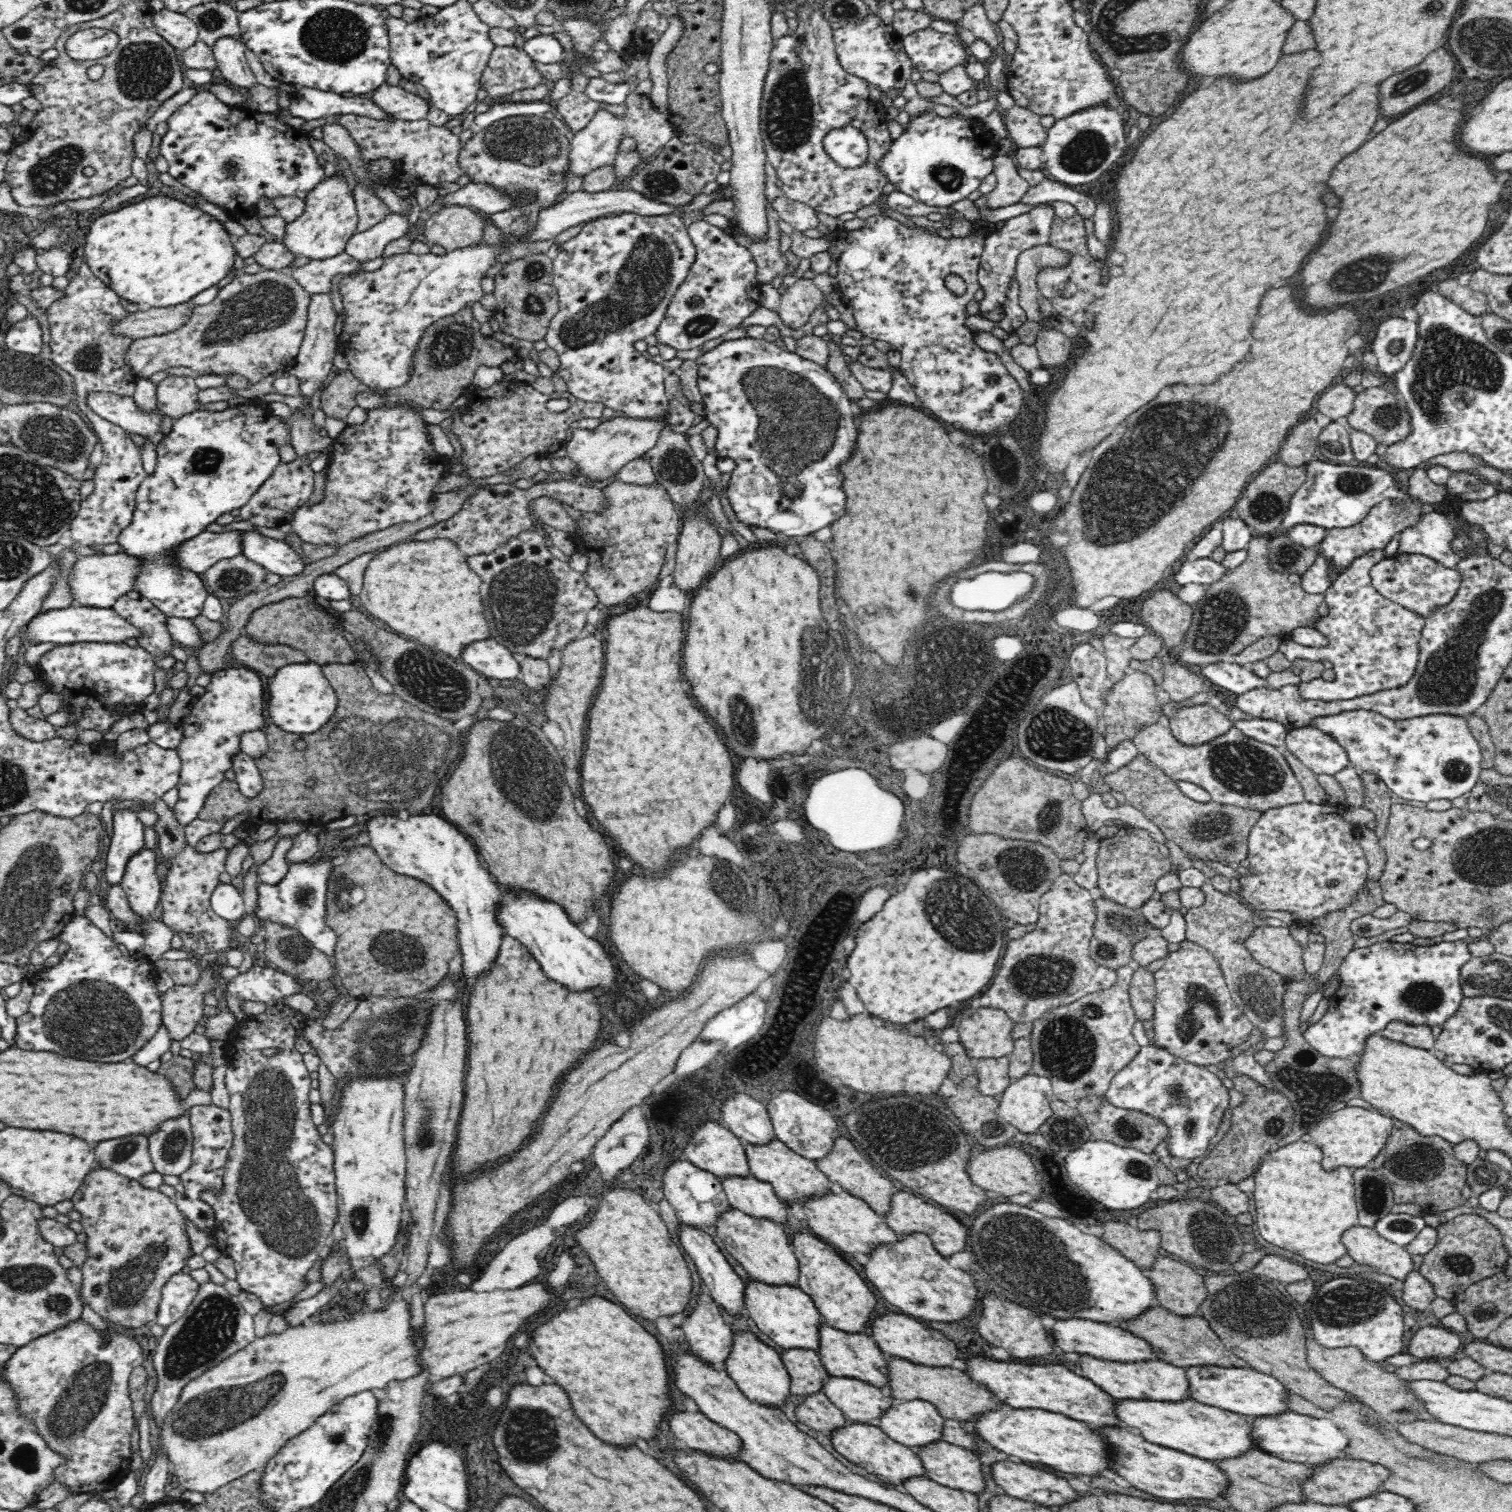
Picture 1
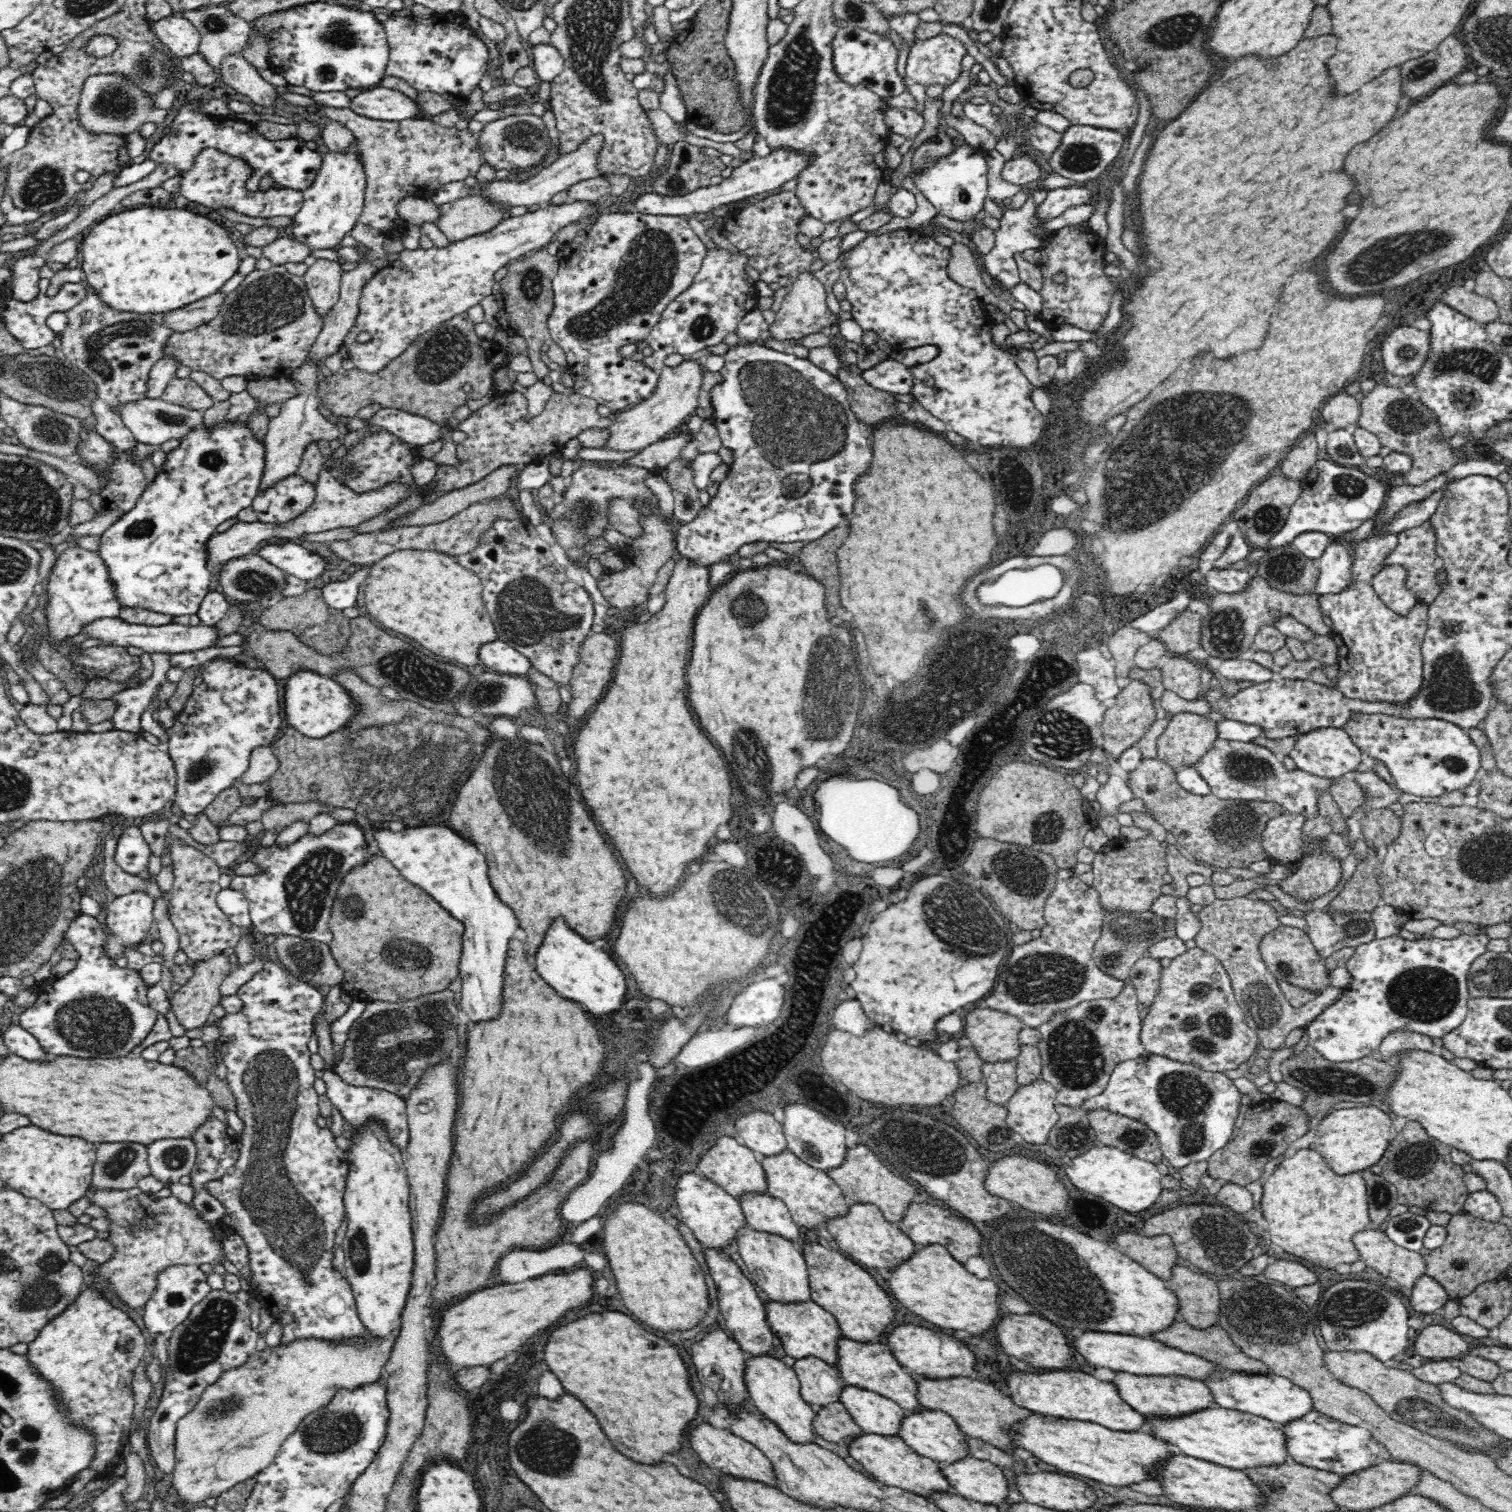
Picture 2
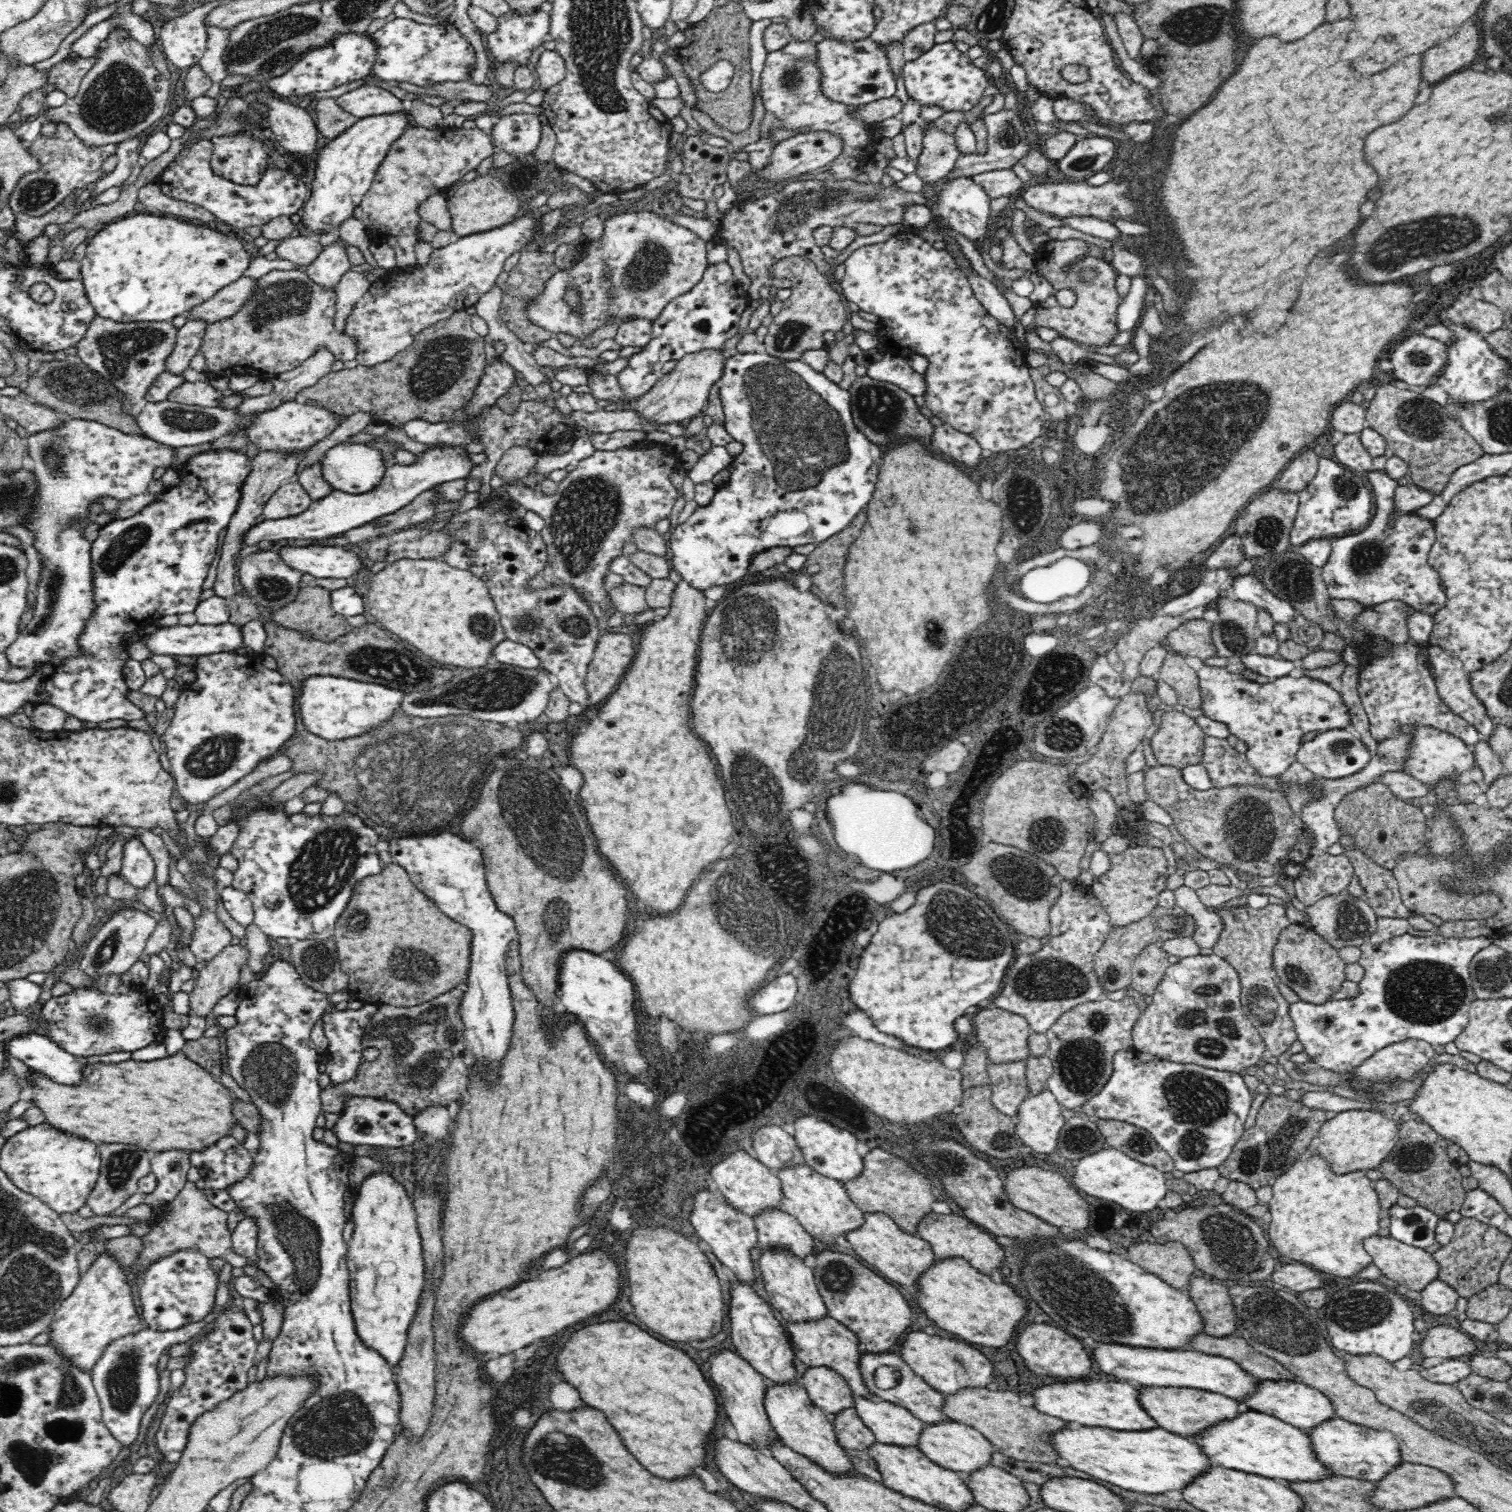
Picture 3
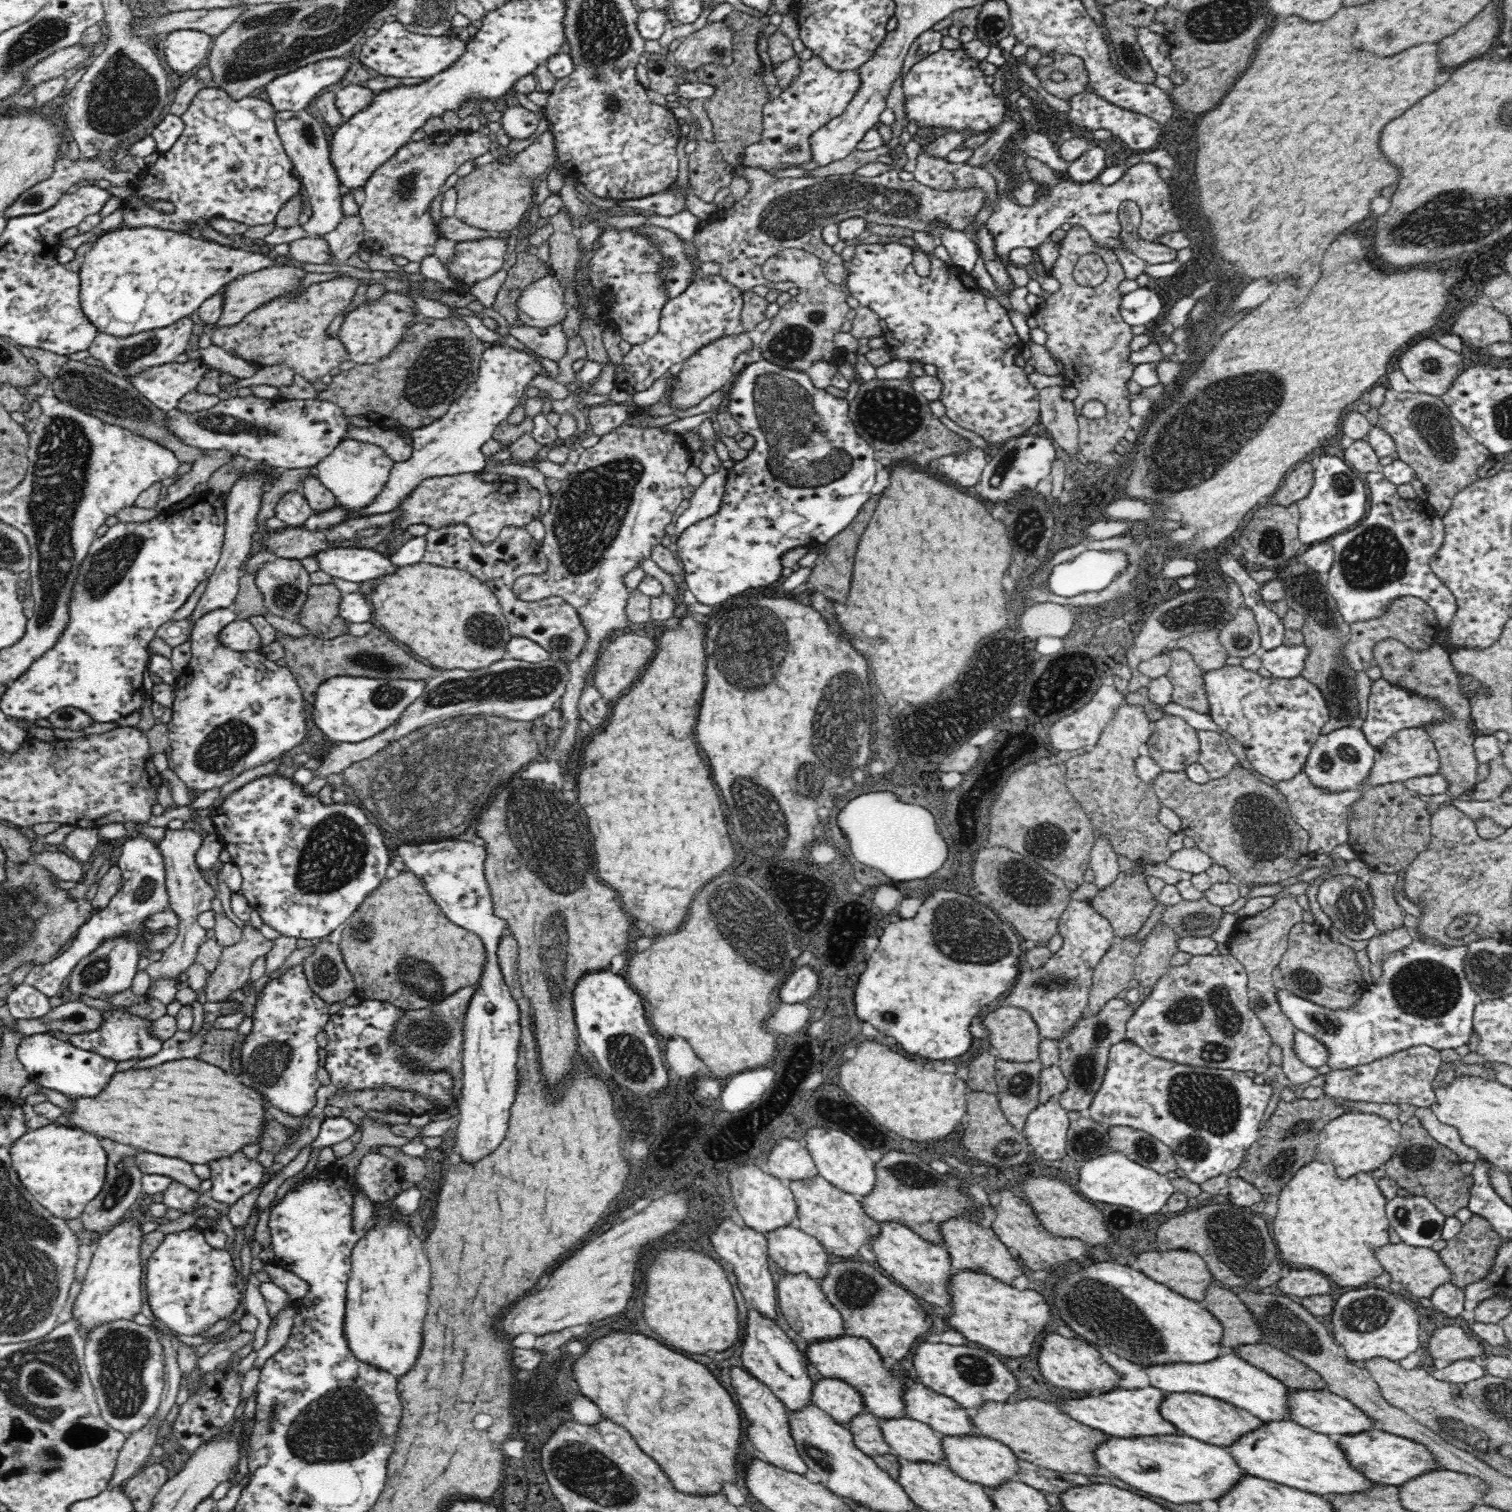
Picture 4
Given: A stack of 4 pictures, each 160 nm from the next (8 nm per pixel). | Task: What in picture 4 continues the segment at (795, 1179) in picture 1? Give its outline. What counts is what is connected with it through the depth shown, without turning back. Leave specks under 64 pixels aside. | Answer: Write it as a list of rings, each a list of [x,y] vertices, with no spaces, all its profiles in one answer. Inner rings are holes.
[[[820,1175],[806,1182],[790,1182],[788,1186],[798,1201],[798,1228],[826,1246],[830,1254],[844,1258],[844,1261],[854,1260],[862,1246],[870,1246],[882,1234],[880,1223],[866,1214],[857,1196],[837,1190]]]

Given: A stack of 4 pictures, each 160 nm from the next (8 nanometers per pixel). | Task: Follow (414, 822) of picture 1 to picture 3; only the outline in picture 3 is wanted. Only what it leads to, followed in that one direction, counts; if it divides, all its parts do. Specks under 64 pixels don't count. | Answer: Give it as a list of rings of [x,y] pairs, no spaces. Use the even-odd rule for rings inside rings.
[[[440,834],[440,836],[424,836],[422,838],[402,838],[394,837],[396,840],[389,838],[389,852],[392,852],[392,862],[400,864],[406,868],[406,872],[416,880],[416,886],[438,904],[438,908],[454,922],[460,922],[472,931],[472,956],[470,956],[471,974],[468,981],[463,986],[465,991],[460,1013],[464,1025],[464,1040],[466,1046],[472,1050],[472,1058],[476,1066],[482,1066],[478,1070],[480,1080],[486,1086],[496,1086],[498,1080],[502,1078],[502,1062],[508,1056],[508,1050],[511,1049],[512,1038],[514,1035],[514,1016],[515,1009],[512,999],[512,992],[507,976],[505,965],[505,954],[511,940],[518,938],[517,928],[511,916],[500,912],[497,909],[495,900],[487,887],[485,879],[485,868],[480,848],[472,846],[470,842],[458,838],[458,834]]]

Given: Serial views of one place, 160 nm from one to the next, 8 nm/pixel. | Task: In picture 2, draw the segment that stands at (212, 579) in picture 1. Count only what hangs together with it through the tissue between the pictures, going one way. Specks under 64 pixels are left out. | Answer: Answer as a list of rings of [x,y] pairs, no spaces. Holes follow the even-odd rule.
[[[256,551],[226,562],[219,574],[218,588],[228,602],[260,602],[264,605],[273,605],[284,597],[284,588],[288,584],[287,573],[262,556],[258,556]]]

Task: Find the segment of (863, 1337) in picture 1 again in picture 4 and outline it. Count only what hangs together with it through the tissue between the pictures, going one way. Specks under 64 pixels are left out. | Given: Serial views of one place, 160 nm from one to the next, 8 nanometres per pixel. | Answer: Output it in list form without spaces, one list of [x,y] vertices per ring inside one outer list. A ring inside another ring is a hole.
[[[906,1377],[906,1416],[931,1426],[933,1430],[943,1436],[983,1436],[978,1427],[972,1423],[968,1410],[955,1400],[932,1392],[924,1387],[917,1379]]]

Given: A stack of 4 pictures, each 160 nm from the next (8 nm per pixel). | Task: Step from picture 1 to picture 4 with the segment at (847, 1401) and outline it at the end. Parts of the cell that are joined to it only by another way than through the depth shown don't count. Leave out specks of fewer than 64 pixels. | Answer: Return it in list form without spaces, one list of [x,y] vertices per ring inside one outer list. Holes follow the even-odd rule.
[[[910,1417],[902,1420],[881,1420],[884,1439],[900,1456],[910,1463],[945,1465],[947,1452],[942,1445],[943,1435],[937,1434],[931,1426]]]

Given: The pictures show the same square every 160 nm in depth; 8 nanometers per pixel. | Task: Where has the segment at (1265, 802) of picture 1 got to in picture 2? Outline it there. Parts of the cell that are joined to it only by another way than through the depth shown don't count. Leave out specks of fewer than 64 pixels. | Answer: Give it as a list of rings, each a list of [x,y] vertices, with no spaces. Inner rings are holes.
[[[1217,738],[1194,767],[1210,784],[1211,792],[1217,797],[1245,801],[1274,801],[1284,806],[1287,812],[1302,815],[1305,820],[1314,820],[1320,816],[1320,796],[1330,794],[1335,784],[1335,779],[1308,774],[1298,768],[1294,772],[1288,772],[1282,764],[1281,757],[1274,755],[1272,751],[1252,742],[1237,740]]]

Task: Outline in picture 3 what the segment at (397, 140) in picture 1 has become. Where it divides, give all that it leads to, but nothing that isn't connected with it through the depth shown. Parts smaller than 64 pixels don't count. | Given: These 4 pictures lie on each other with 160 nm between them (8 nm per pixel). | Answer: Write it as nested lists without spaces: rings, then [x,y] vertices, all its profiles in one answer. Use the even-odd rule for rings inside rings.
[[[409,125],[393,145],[389,156],[380,164],[373,183],[360,202],[361,221],[368,230],[370,242],[378,246],[389,244],[395,250],[397,267],[404,269],[408,266],[415,266],[418,262],[416,246],[423,242],[418,235],[418,228],[422,222],[422,215],[419,213],[420,204],[424,204],[433,194],[443,193],[466,173],[476,170],[482,161],[492,157],[496,151],[492,135],[477,128],[466,130],[462,127],[460,130],[442,130],[442,132],[434,129],[432,132],[424,127]]]

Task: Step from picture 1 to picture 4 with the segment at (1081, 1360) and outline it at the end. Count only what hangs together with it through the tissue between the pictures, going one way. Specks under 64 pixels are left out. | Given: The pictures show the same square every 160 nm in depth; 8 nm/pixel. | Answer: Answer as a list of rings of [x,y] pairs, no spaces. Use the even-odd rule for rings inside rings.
[[[1176,1391],[1167,1393],[1166,1400],[1160,1406],[1160,1411],[1168,1421],[1172,1421],[1172,1424],[1178,1427],[1178,1434],[1201,1440],[1206,1444],[1226,1448],[1232,1447],[1232,1444],[1240,1442],[1240,1438],[1262,1428],[1265,1424],[1264,1420],[1233,1404],[1206,1395],[1194,1395],[1193,1393],[1178,1393]]]

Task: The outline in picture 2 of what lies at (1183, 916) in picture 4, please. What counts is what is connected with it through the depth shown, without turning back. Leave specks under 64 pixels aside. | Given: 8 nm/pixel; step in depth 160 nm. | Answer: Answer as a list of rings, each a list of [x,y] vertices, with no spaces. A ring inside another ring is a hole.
[[[1154,911],[1130,912],[1128,914],[1113,914],[1104,912],[1102,935],[1097,940],[1093,956],[1098,968],[1108,977],[1122,982],[1129,979],[1132,965],[1166,936],[1176,937],[1176,917],[1160,917]]]

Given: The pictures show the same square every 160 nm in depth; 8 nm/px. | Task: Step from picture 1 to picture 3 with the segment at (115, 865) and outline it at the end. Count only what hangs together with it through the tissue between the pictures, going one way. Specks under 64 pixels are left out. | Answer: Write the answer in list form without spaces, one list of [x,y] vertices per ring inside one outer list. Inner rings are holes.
[[[135,834],[124,844],[120,874],[135,890],[144,890],[150,882],[154,882],[154,857]]]

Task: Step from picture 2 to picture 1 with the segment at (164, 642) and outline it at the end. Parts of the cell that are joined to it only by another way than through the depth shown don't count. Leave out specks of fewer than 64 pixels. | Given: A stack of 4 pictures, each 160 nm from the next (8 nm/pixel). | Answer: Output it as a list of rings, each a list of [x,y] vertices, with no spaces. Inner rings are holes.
[[[70,606],[70,608],[45,610],[36,614],[24,629],[26,641],[36,645],[44,643],[68,645],[82,642],[125,643],[128,638],[136,639],[141,636],[141,630],[124,620],[113,607]]]

